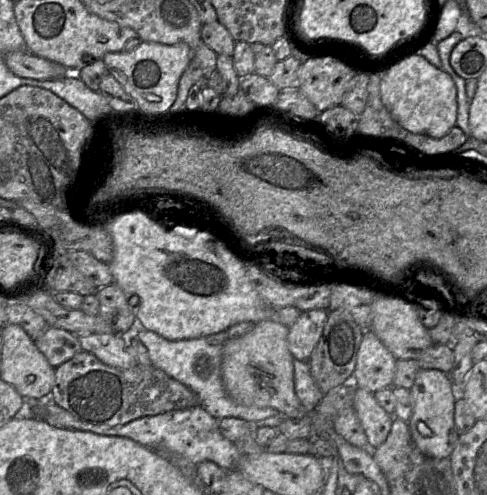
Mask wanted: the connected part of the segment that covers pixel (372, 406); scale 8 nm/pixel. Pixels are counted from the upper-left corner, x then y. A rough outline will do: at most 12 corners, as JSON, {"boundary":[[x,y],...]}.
{"boundary":[[357,387],[353,403],[370,448],[387,439],[394,415]]}

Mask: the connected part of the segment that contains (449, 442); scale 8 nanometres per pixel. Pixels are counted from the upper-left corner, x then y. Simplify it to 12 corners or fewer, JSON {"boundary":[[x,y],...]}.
{"boundary":[[420,369],[408,421],[417,448],[450,457],[459,434],[448,374]]}

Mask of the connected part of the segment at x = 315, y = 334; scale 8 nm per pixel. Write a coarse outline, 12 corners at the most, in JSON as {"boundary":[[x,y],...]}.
{"boundary":[[328,310],[302,312],[289,328],[293,358],[308,362]]}

